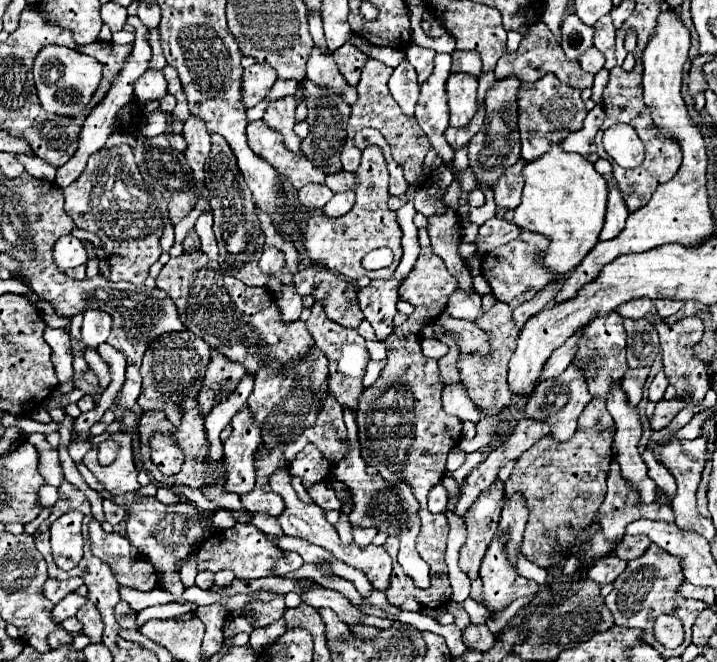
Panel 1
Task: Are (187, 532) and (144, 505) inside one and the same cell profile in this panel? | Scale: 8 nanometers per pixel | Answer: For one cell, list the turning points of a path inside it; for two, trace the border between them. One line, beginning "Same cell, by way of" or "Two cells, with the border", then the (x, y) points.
Same cell, by way of (171, 539), (144, 515)

